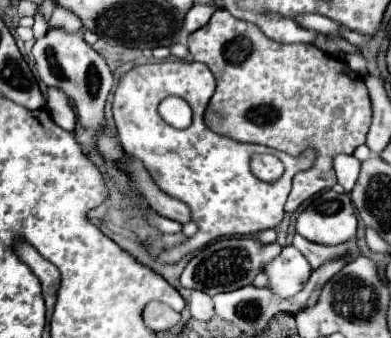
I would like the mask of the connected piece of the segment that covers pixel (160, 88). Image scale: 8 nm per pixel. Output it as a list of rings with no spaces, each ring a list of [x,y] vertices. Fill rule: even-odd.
[[[162,62],[134,66],[120,78],[114,94],[112,112],[124,150],[142,161],[162,192],[182,200],[190,209],[191,220],[198,224],[200,234],[196,232],[186,242],[166,248],[154,256],[156,262],[164,266],[178,264],[184,256],[210,244],[216,238],[250,236],[280,224],[284,218],[284,202],[290,194],[290,182],[294,174],[308,170],[316,160],[314,148],[312,156],[288,156],[286,152],[268,146],[236,142],[206,128],[204,110],[214,90],[216,78],[206,64]],[[166,96],[180,96],[190,104],[194,110],[190,128],[176,130],[160,118],[157,107]],[[252,154],[274,154],[284,162],[284,174],[272,184],[258,180],[250,170]]]

